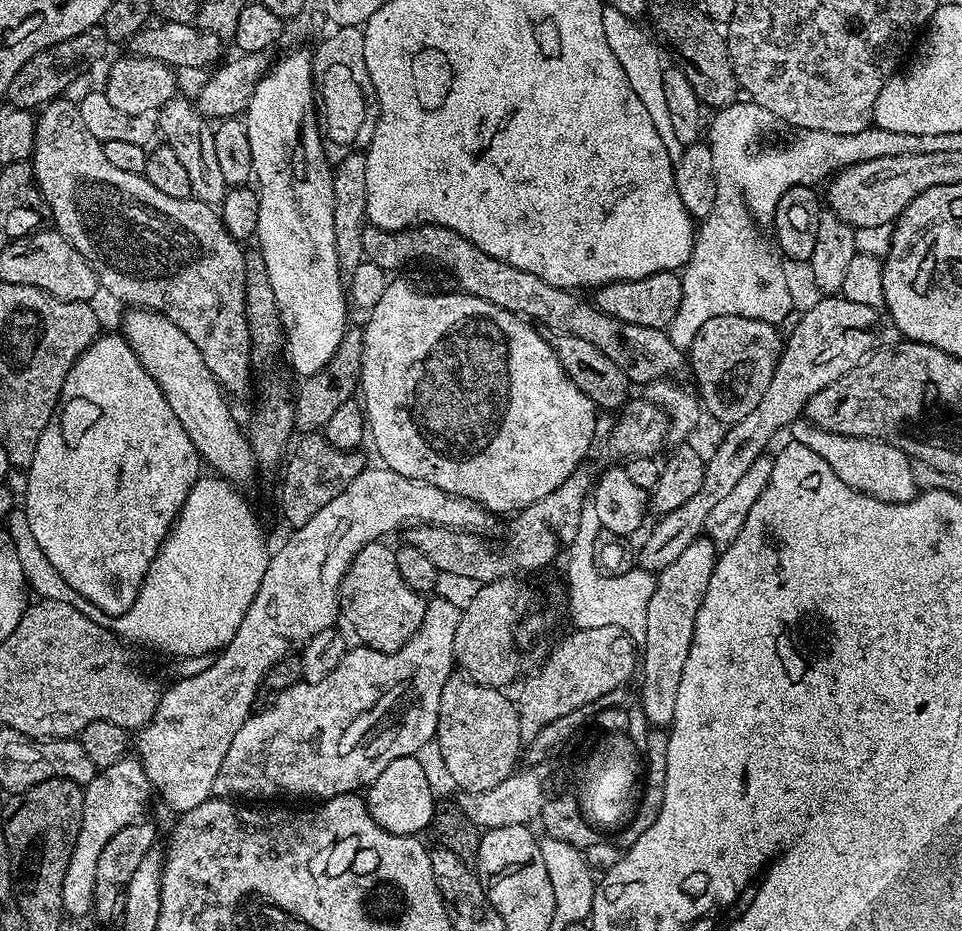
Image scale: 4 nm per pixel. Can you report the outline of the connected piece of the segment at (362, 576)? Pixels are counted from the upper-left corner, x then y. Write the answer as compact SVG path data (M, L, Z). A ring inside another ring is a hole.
M384 542L368 544L350 562L340 583L340 610L342 620L356 631L361 645L375 652L390 653L402 650L422 626L425 597L410 590L398 574L395 551Z

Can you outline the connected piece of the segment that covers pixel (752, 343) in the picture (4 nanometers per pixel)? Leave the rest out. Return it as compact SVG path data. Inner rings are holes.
M741 316L710 318L710 322L698 330L690 349L690 368L692 364L696 384L700 387L698 398L707 415L709 412L718 423L731 426L746 418L746 414L750 414L750 410L762 402L762 394L766 394L766 386L770 386L770 378L782 348L782 336L776 332L779 332L777 325ZM726 348L736 350L738 354L728 354ZM742 350L756 350L756 354L746 356Z

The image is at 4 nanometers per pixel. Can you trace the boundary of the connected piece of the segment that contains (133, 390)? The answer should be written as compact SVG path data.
M101 334L97 336L94 343L74 362L74 366L66 374L66 382L60 391L60 400L56 403L54 414L42 430L42 438L38 438L38 450L34 450L34 462L26 470L28 485L24 488L24 501L22 507L26 518L30 518L30 530L34 534L34 542L42 554L50 561L50 566L62 574L62 578L82 598L94 602L98 610L103 612L105 617L123 616L134 606L136 595L140 593L142 582L154 562L154 558L160 550L160 545L168 537L168 531L172 529L176 522L176 515L180 513L180 507L186 502L186 494L190 494L190 486L202 474L202 461L198 453L194 450L194 442L190 442L190 434L182 430L182 422L174 418L174 410L170 410L170 402L158 390L158 382L146 374L146 370L138 362L136 355L132 353L123 335L107 336Z

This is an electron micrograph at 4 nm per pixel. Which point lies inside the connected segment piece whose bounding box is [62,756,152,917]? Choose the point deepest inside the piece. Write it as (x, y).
(118, 796)

